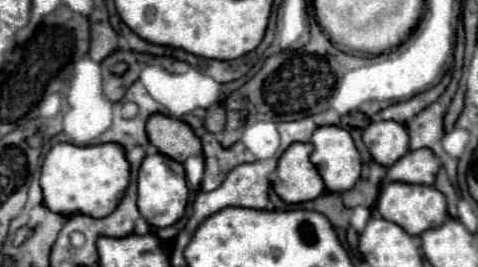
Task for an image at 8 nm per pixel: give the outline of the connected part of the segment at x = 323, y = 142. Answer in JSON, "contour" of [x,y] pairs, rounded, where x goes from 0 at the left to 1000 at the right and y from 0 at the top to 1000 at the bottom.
{"contour":[[[672,476],[663,483],[663,498],[655,498],[651,536],[659,551],[659,566],[651,573],[651,610],[663,625],[684,715],[688,723],[734,715],[755,663],[755,588],[734,506],[713,476]]]}

